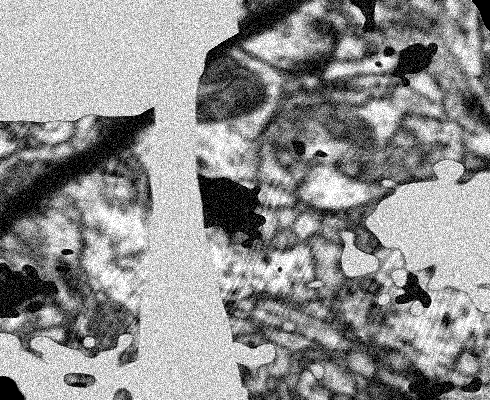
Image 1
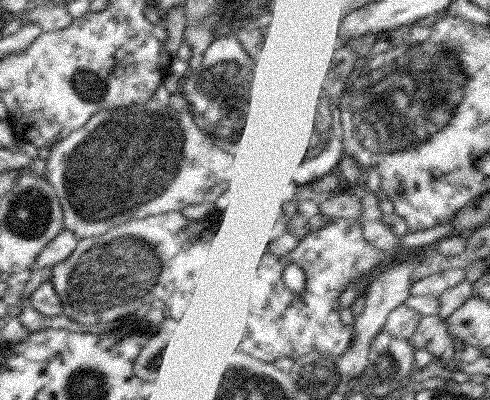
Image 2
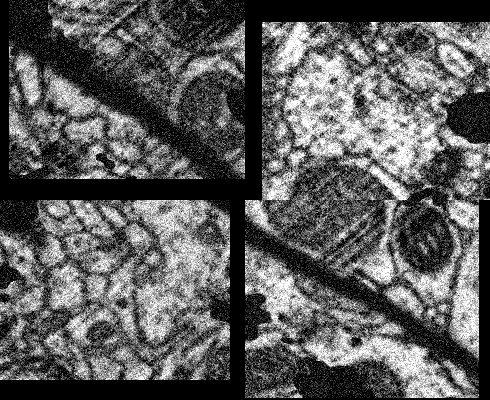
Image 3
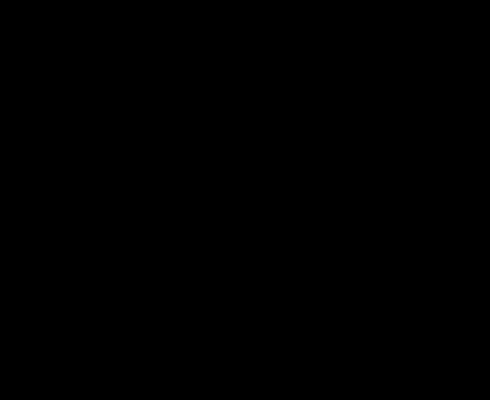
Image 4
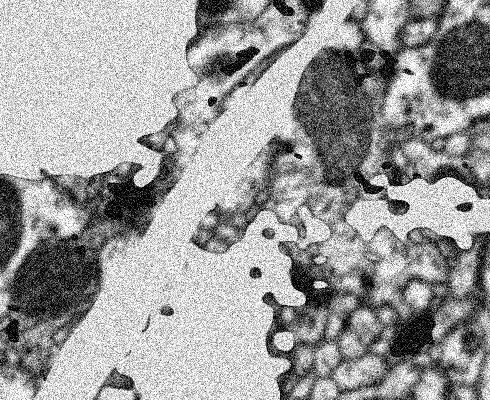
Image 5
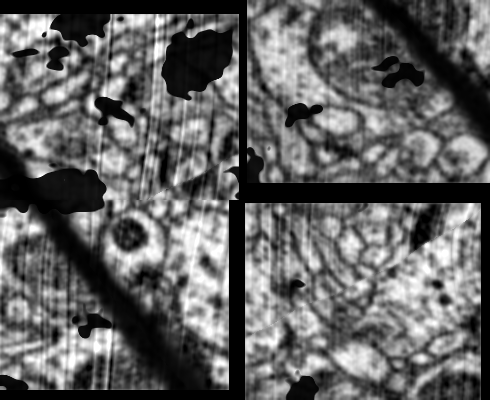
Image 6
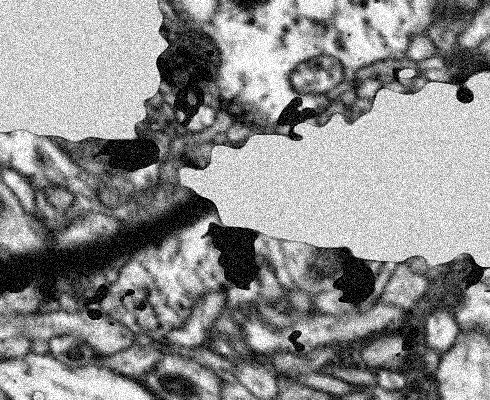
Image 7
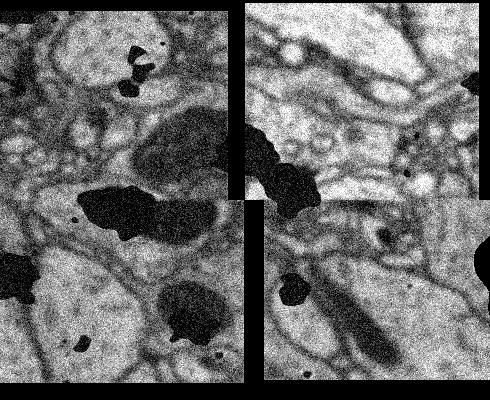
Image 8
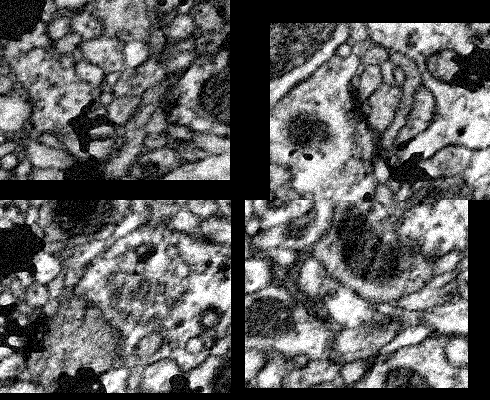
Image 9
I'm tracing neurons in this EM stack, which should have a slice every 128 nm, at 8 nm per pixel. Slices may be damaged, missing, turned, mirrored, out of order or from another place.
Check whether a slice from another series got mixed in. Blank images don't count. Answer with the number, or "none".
8

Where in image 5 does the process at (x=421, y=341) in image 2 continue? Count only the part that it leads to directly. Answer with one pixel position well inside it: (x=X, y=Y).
(x=353, y=373)

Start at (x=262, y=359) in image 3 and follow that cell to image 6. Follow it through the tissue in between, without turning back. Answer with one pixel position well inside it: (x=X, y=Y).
(x=451, y=388)

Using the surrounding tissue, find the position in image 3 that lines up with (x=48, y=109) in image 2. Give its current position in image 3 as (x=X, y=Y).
(x=425, y=157)

